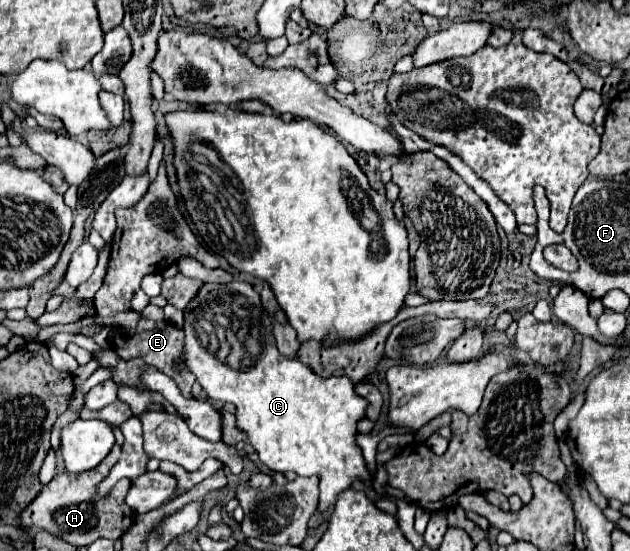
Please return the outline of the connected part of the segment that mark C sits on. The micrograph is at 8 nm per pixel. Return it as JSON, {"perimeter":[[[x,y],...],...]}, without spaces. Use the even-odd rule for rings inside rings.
{"perimeter":[[[231,280],[229,284],[203,284],[201,290],[197,292],[197,296],[189,302],[189,306],[185,308],[185,324],[183,324],[183,332],[185,332],[185,348],[183,348],[183,354],[181,354],[181,360],[173,364],[173,372],[181,372],[181,370],[189,370],[197,382],[201,384],[201,388],[207,392],[207,396],[211,400],[219,400],[219,402],[231,402],[235,408],[237,408],[237,428],[241,428],[243,432],[247,432],[249,436],[249,444],[255,448],[255,452],[259,454],[259,460],[275,470],[275,472],[297,472],[299,476],[317,476],[319,478],[319,490],[321,490],[321,496],[319,496],[319,510],[325,512],[329,506],[335,504],[337,500],[337,494],[347,490],[351,486],[351,482],[355,478],[361,478],[365,484],[369,482],[369,472],[365,468],[365,460],[361,456],[361,448],[355,444],[355,434],[357,434],[357,420],[365,416],[365,408],[367,408],[367,400],[363,400],[363,396],[359,396],[355,390],[353,390],[353,382],[347,380],[347,376],[329,376],[329,378],[321,378],[319,374],[315,374],[311,368],[307,368],[303,362],[295,360],[295,358],[289,358],[289,356],[283,356],[279,354],[277,346],[275,346],[275,336],[273,336],[273,326],[271,326],[271,316],[265,312],[265,308],[261,306],[261,300],[259,300],[259,294],[253,290],[251,284],[247,282],[241,282],[241,280]],[[221,346],[227,348],[225,354],[219,354]]]}

